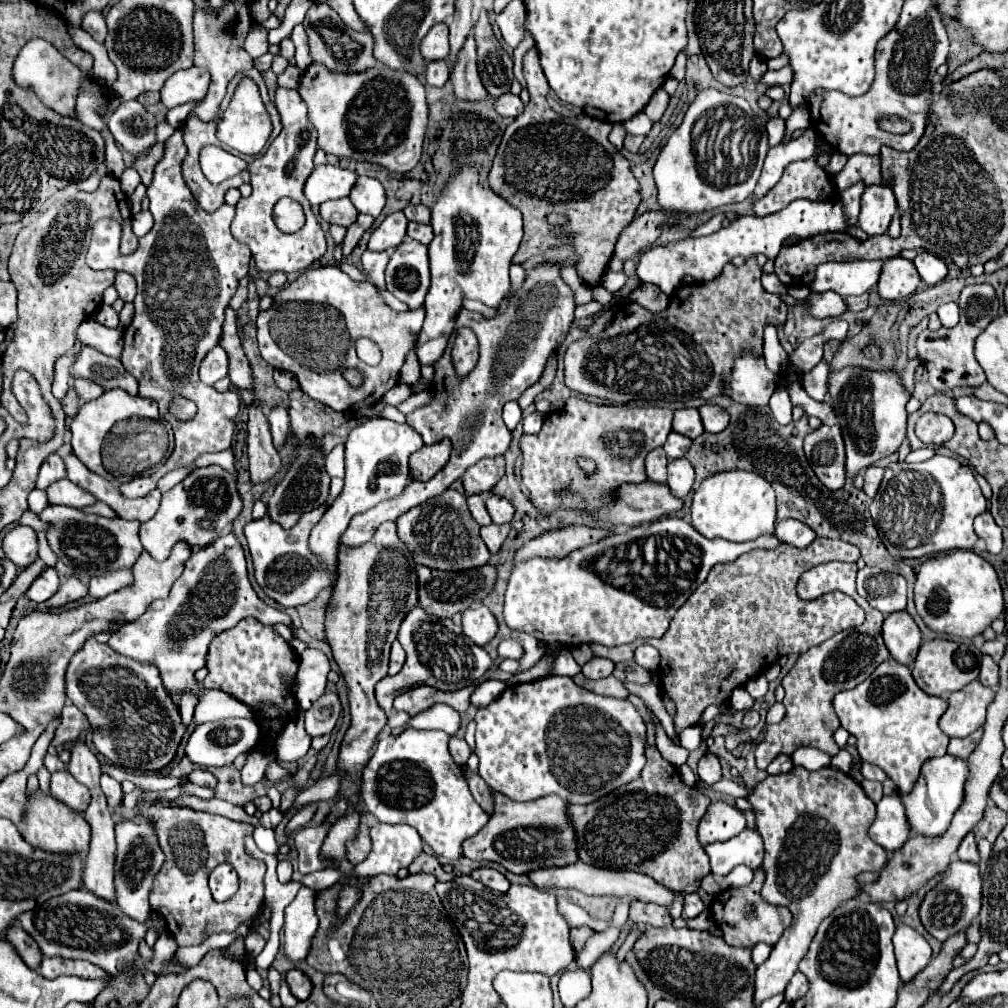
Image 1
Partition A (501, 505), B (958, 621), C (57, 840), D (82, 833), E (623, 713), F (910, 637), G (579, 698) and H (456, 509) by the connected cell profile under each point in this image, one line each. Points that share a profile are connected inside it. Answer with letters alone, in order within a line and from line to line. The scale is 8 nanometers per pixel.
A
B
C D
E G
F
H

